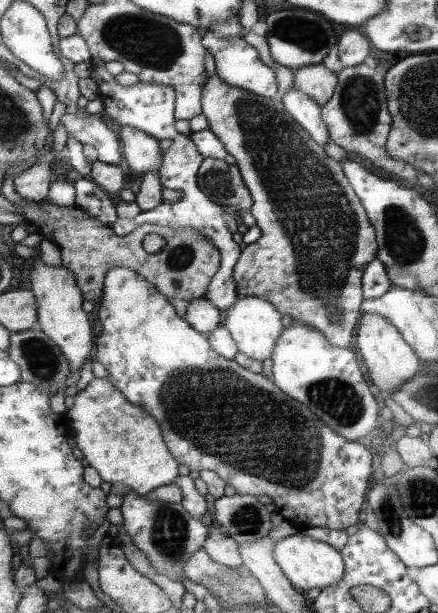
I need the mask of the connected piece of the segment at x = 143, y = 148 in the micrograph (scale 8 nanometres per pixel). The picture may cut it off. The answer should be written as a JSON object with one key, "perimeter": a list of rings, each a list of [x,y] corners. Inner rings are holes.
{"perimeter":[[[125,126],[121,130],[121,142],[123,142],[123,152],[129,168],[135,174],[159,174],[163,168],[163,158],[165,150],[161,152],[161,140],[149,136],[147,132],[141,132],[133,126]]]}

